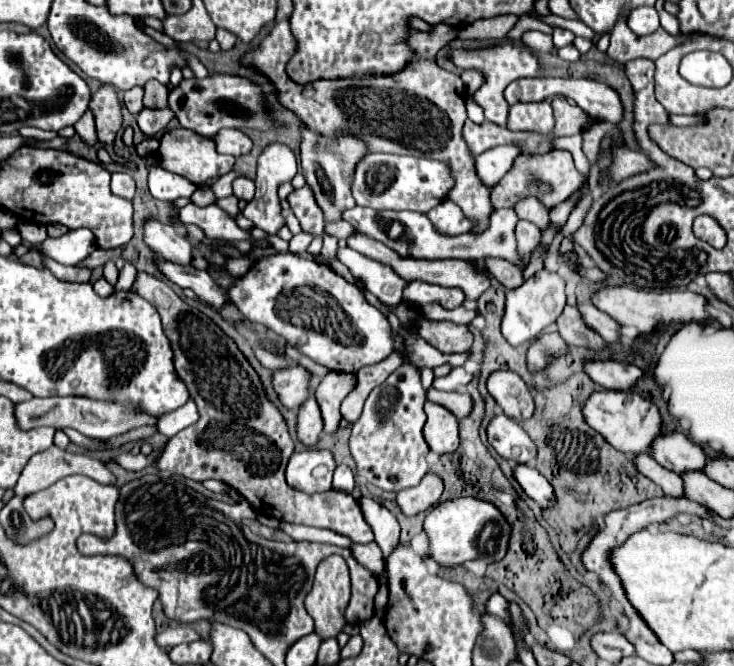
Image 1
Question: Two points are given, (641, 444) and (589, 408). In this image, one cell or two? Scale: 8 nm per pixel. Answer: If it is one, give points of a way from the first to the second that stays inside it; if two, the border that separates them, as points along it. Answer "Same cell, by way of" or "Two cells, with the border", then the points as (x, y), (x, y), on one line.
Same cell, by way of (605, 427)

